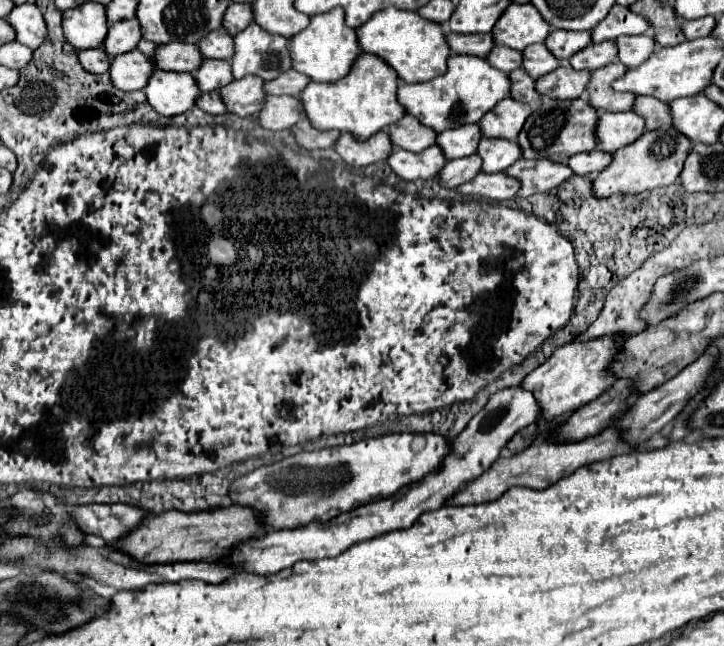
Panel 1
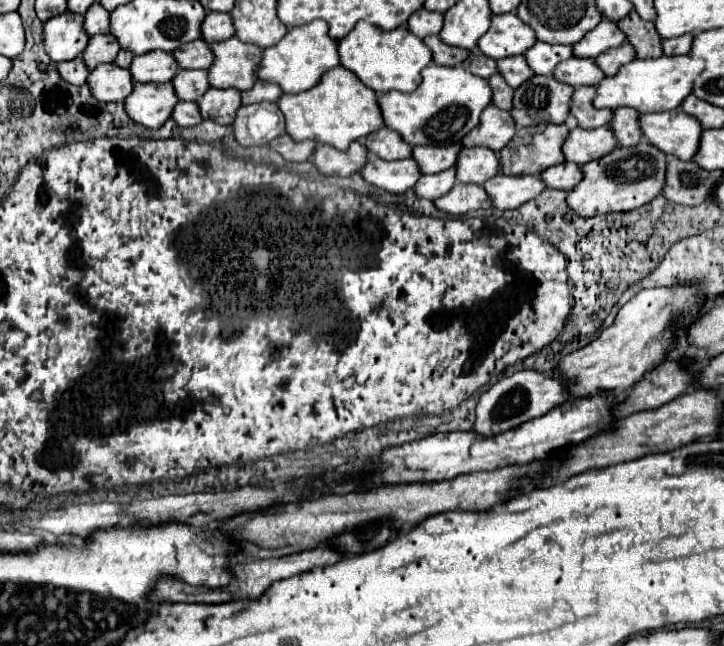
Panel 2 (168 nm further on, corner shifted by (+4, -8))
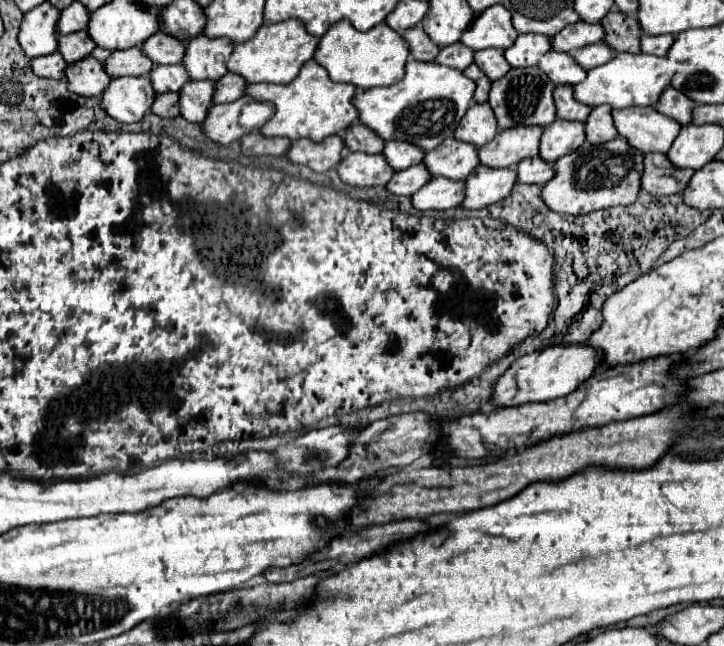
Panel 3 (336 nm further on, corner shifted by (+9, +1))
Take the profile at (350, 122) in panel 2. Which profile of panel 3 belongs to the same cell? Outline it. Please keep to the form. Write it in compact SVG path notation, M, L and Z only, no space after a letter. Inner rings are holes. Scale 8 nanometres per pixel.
M306 61L298 73L298 77L286 85L274 83L254 83L244 91L248 97L256 101L266 101L274 105L274 117L262 125L260 135L264 137L288 137L288 139L310 139L314 143L344 131L356 117L356 109L350 103L354 95L354 85L338 85L326 77L326 71L318 67L316 61Z

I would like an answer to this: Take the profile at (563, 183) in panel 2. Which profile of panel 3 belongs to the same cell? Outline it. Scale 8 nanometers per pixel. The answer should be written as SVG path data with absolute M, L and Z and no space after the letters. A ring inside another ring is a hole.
M530 157L518 163L516 171L518 171L518 183L528 183L528 185L544 185L550 177L554 177L552 165L542 161L540 157Z

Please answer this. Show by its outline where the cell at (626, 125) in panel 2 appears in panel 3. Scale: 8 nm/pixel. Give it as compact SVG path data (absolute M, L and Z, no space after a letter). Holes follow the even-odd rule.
M610 105L594 107L584 125L586 125L586 141L592 145L600 145L618 137L614 121L612 121Z

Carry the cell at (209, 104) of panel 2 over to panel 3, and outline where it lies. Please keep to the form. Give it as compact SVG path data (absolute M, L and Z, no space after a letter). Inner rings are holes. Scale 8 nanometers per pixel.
M188 81L180 89L180 115L190 123L202 123L208 107L212 105L214 81Z

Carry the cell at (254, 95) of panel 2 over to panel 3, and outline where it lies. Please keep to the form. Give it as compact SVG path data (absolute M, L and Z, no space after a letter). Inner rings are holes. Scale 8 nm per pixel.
M226 73L224 77L220 77L214 83L212 103L230 103L230 101L236 101L238 97L244 95L244 87L246 87L246 81L242 77L238 77L236 73Z

